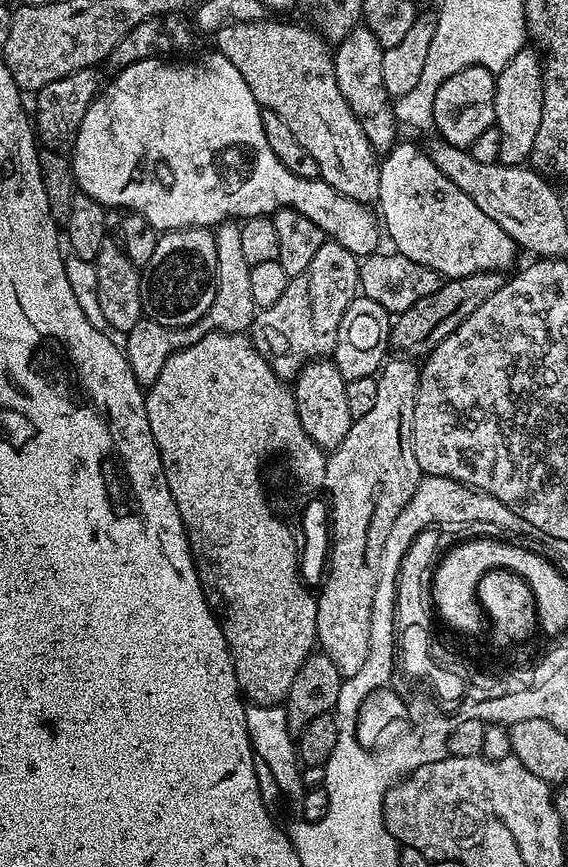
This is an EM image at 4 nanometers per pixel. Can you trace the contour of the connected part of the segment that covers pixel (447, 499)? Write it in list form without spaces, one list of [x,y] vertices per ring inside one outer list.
[[[424,476],[420,485],[414,490],[414,498],[410,498],[410,502],[406,502],[406,506],[400,509],[398,518],[394,518],[394,526],[390,526],[390,534],[386,538],[386,546],[382,550],[382,562],[380,563],[380,577],[378,578],[378,586],[374,594],[374,606],[372,607],[372,617],[370,618],[370,650],[366,662],[362,662],[362,670],[358,670],[358,674],[347,677],[340,685],[340,693],[338,694],[338,702],[334,709],[335,716],[352,716],[352,712],[356,712],[356,704],[362,703],[360,692],[370,690],[370,684],[379,685],[380,680],[385,680],[388,676],[388,660],[392,660],[392,644],[396,637],[394,630],[394,621],[392,621],[392,580],[399,574],[402,566],[402,554],[405,553],[405,547],[414,539],[420,524],[428,524],[428,520],[452,520],[452,516],[469,516],[475,520],[496,520],[496,524],[512,524],[512,528],[524,525],[524,520],[518,518],[518,514],[511,512],[502,502],[498,502],[494,497],[488,496],[485,492],[478,492],[474,488],[468,488],[465,484],[458,483],[457,480],[451,480],[445,476]]]

